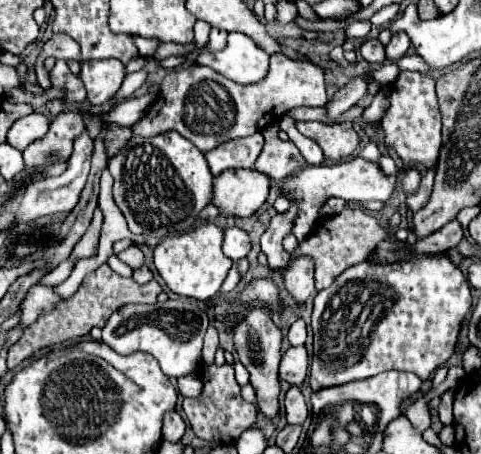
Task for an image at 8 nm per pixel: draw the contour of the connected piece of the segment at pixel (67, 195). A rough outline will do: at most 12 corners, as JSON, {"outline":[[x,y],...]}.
{"outline":[[74,141],[60,177],[26,187],[16,225],[72,211],[88,179],[94,141]]}

